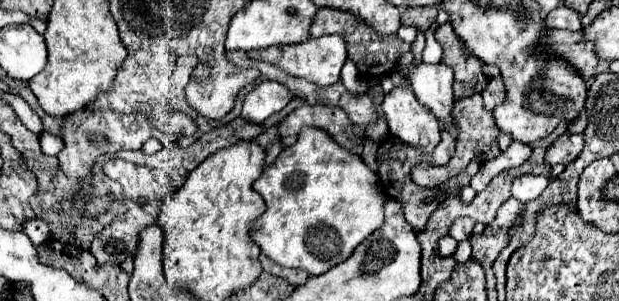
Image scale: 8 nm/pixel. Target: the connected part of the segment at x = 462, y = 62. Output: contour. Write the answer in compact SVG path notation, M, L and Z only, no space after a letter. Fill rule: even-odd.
M449 23L441 25L435 33L435 39L443 47L441 61L449 65L455 73L455 85L453 85L455 99L481 93L487 87L489 77L483 73L483 63L461 47L461 41L457 39L453 27Z

